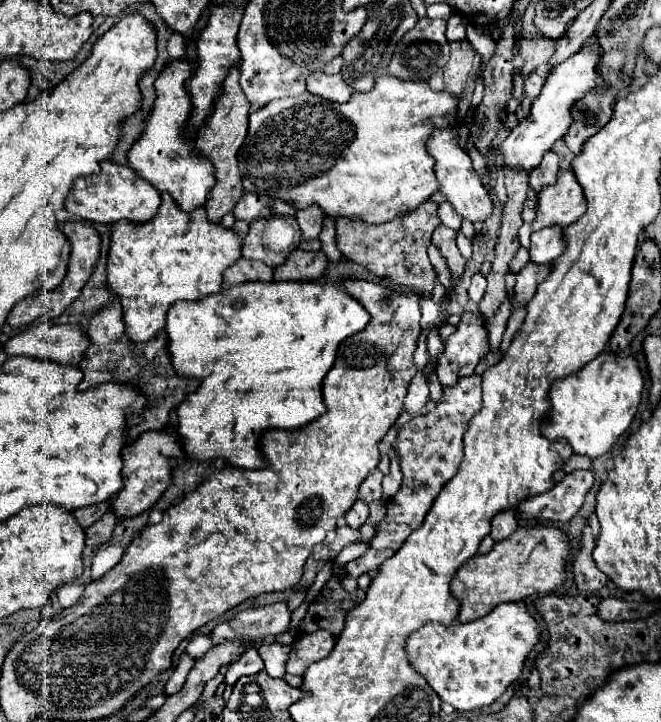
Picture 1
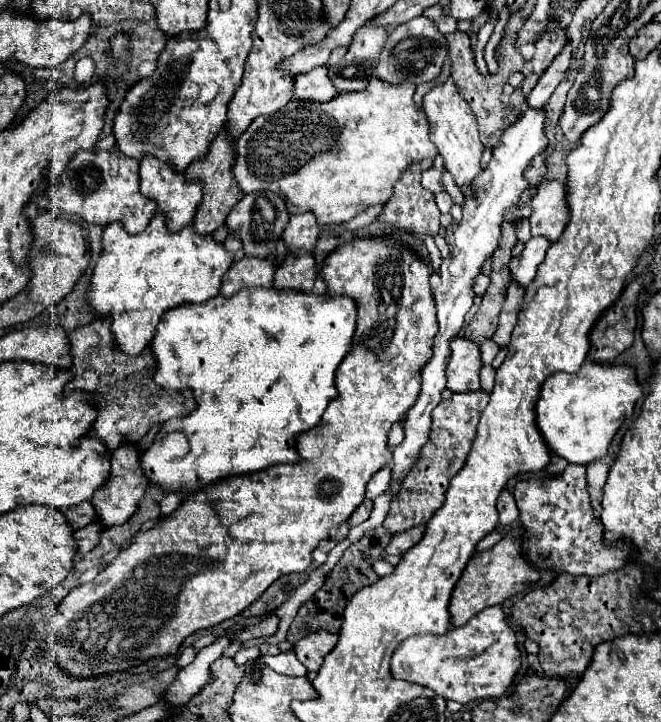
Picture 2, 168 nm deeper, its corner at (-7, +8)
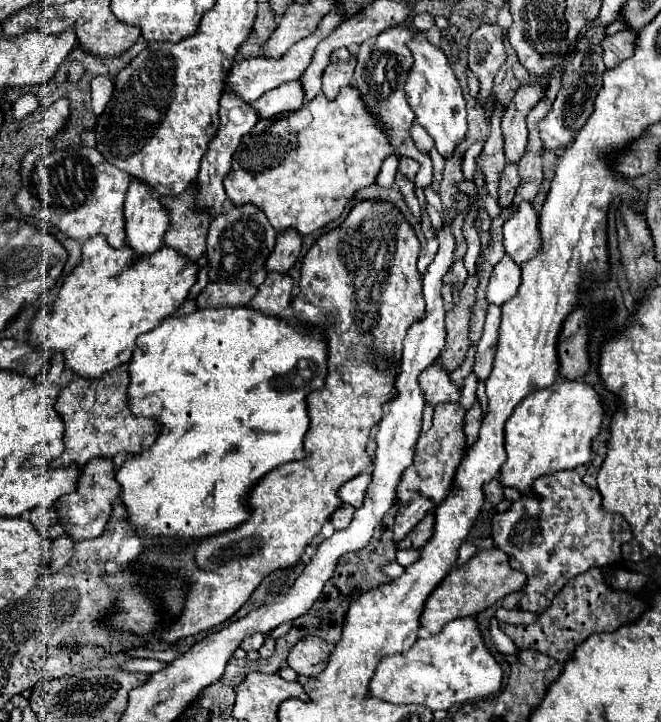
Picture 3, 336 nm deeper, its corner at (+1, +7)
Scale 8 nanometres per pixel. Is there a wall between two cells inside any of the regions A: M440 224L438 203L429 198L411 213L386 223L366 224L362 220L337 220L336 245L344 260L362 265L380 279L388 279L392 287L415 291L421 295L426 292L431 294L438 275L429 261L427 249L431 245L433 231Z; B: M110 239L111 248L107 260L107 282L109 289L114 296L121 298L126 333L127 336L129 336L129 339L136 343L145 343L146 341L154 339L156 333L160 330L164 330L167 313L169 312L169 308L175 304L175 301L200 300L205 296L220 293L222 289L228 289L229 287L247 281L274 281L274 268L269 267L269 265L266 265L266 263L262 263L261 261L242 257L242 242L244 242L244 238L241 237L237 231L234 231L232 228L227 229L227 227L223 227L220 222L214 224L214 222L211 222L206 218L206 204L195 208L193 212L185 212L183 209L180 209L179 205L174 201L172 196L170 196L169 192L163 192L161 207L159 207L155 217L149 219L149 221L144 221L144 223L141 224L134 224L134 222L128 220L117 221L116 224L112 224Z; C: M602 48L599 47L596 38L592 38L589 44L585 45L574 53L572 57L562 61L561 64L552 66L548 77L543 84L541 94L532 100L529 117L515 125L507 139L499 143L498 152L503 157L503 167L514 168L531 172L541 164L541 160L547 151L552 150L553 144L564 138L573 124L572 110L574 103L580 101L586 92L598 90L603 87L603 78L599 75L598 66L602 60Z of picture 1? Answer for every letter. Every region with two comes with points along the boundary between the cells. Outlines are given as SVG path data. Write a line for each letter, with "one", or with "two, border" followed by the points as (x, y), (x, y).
A: one
B: two, border (242, 257), (223, 272), (221, 286), (223, 288)
C: one

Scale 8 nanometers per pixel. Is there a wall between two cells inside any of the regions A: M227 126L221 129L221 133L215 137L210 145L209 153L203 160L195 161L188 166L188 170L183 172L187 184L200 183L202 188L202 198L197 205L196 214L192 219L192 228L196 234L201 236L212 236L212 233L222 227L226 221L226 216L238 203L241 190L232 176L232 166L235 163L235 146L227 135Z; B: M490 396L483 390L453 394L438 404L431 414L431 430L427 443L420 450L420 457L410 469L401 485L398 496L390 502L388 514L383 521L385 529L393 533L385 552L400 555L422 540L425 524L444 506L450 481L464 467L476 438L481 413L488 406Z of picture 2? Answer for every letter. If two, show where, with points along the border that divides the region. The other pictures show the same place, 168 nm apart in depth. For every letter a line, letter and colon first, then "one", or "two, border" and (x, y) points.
A: one
B: two, border (424, 525), (411, 526), (393, 535)

